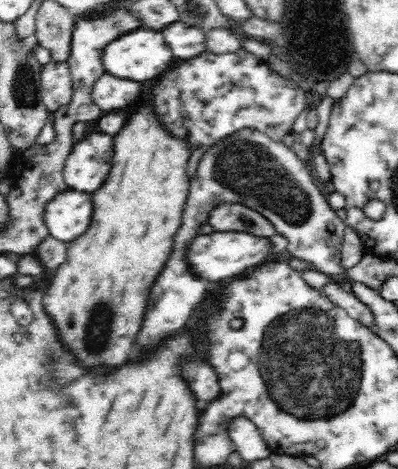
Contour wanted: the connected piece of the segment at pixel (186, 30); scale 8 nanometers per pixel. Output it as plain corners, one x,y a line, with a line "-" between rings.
180,20
167,25
161,32
164,34
164,39
168,42
168,45
172,48
176,59
189,60
191,57
196,57
207,51
205,31
200,29
199,26
186,25

